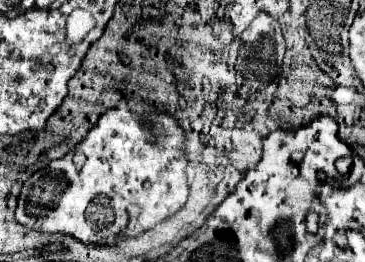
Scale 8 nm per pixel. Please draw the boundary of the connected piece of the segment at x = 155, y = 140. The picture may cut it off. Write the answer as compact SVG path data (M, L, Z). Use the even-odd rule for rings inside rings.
M122 98L118 102L118 108L108 110L100 116L98 124L88 132L82 144L78 144L64 158L50 162L48 168L32 174L28 182L24 182L18 198L16 222L48 234L68 234L88 246L118 246L126 238L140 236L162 220L174 216L186 204L188 160L184 158L182 146L184 132L172 116L152 116L148 130L142 124L140 116L128 110L126 100Z

